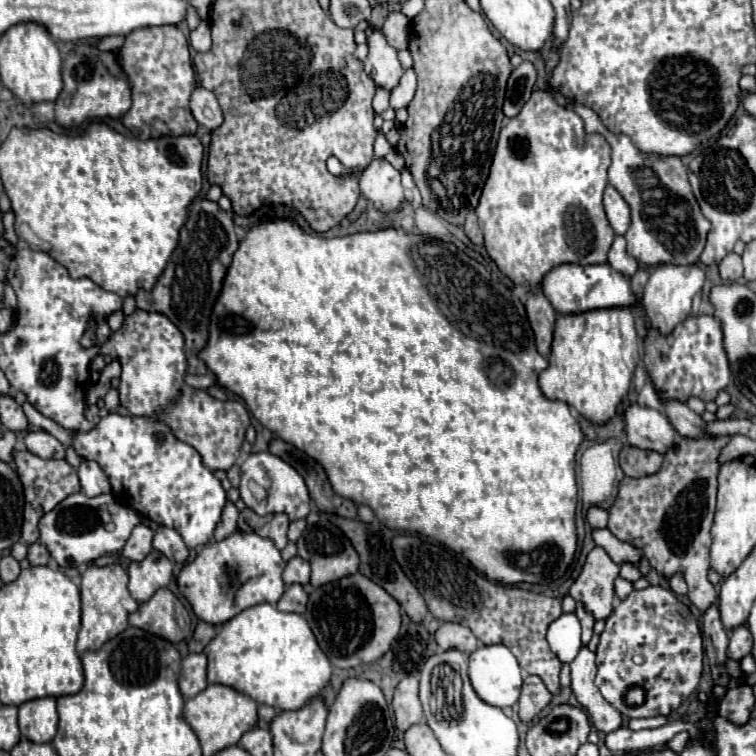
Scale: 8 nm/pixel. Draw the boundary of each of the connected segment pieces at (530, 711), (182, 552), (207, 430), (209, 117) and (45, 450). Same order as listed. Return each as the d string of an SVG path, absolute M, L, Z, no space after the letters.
M527 675L523 681L519 703L517 703L517 713L519 713L521 721L523 723L533 721L551 703L551 699L553 699L553 695L547 691L543 681L535 675Z
M159 527L153 539L153 549L163 553L171 563L183 563L189 557L189 549L183 543L183 537L175 529Z
M137 309L133 315L125 317L123 327L109 337L103 349L109 357L117 357L121 361L123 371L121 371L119 395L121 395L121 405L125 405L131 415L147 415L147 417L157 417L165 421L177 439L197 449L205 467L211 471L217 471L217 469L227 471L229 467L235 465L241 453L241 445L245 441L245 431L251 425L249 413L239 401L219 401L211 397L207 391L195 389L185 383L187 361L185 361L183 335L165 315L147 315L147 311Z
M197 87L191 95L191 111L199 125L207 127L209 131L217 129L223 123L223 113L215 95L203 87Z
M29 431L25 437L25 447L43 459L65 459L65 447L47 431Z

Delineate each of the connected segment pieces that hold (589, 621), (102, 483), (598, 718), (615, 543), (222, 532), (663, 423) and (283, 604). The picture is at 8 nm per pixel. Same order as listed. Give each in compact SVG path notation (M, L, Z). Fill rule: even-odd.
M581 603L577 605L575 615L579 617L579 621L581 621L581 625L583 625L583 645L587 645L587 643L591 641L591 637L593 637L593 623L595 623L595 619L593 619L591 613L583 611L583 605L581 605Z
M83 461L79 467L79 479L81 479L81 491L87 497L97 497L103 493L111 493L111 485L107 475L97 463Z
M587 647L579 651L579 655L571 661L571 689L579 701L579 705L587 711L589 721L597 731L611 733L623 725L621 713L603 699L599 689L595 687L595 653Z
M597 529L593 531L593 541L603 547L607 551L607 555L617 563L631 563L631 565L639 565L641 557L643 557L643 551L641 547L633 545L633 543L625 543L625 541L619 541L615 535L611 535L609 529Z
M227 501L227 505L223 509L223 515L221 515L221 521L215 529L215 537L213 537L215 541L223 541L223 539L231 537L237 531L237 515L239 515L239 511L235 509L235 505L231 505Z
M635 403L625 411L625 423L629 445L647 451L657 451L661 455L665 455L669 449L675 449L677 431L659 411Z
M287 587L283 597L277 603L277 609L285 613L305 613L307 601L309 601L309 595L303 587Z

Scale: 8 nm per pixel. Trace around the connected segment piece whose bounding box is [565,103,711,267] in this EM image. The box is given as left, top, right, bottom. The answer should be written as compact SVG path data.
M565 103L565 107L573 109L583 119L587 133L599 133L611 145L609 183L623 195L623 199L627 199L627 205L631 207L631 227L625 233L627 251L643 267L659 263L695 263L705 247L705 237L711 229L711 223L699 211L683 161L679 157L661 157L639 151L627 135L615 135L607 131L601 119L589 107L579 103Z

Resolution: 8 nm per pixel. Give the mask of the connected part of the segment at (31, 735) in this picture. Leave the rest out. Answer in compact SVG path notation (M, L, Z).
M55 697L33 699L19 705L21 735L33 743L51 743L57 733L57 701Z

